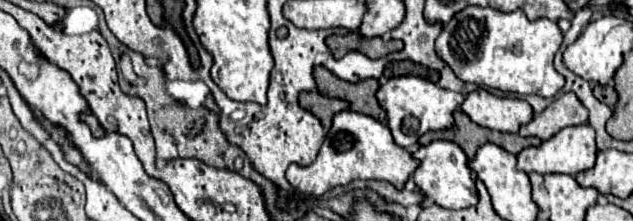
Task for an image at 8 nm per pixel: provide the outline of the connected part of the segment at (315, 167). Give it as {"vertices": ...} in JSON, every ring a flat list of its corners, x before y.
{"vertices":[[340,111,332,119,332,127,320,147,316,161,308,167,290,165,286,171,286,179,296,191,320,197,332,187,348,185,356,179,386,181,392,183,396,189,402,189,416,167,418,159,414,159,406,149,394,143,392,133,384,123,356,111]]}

